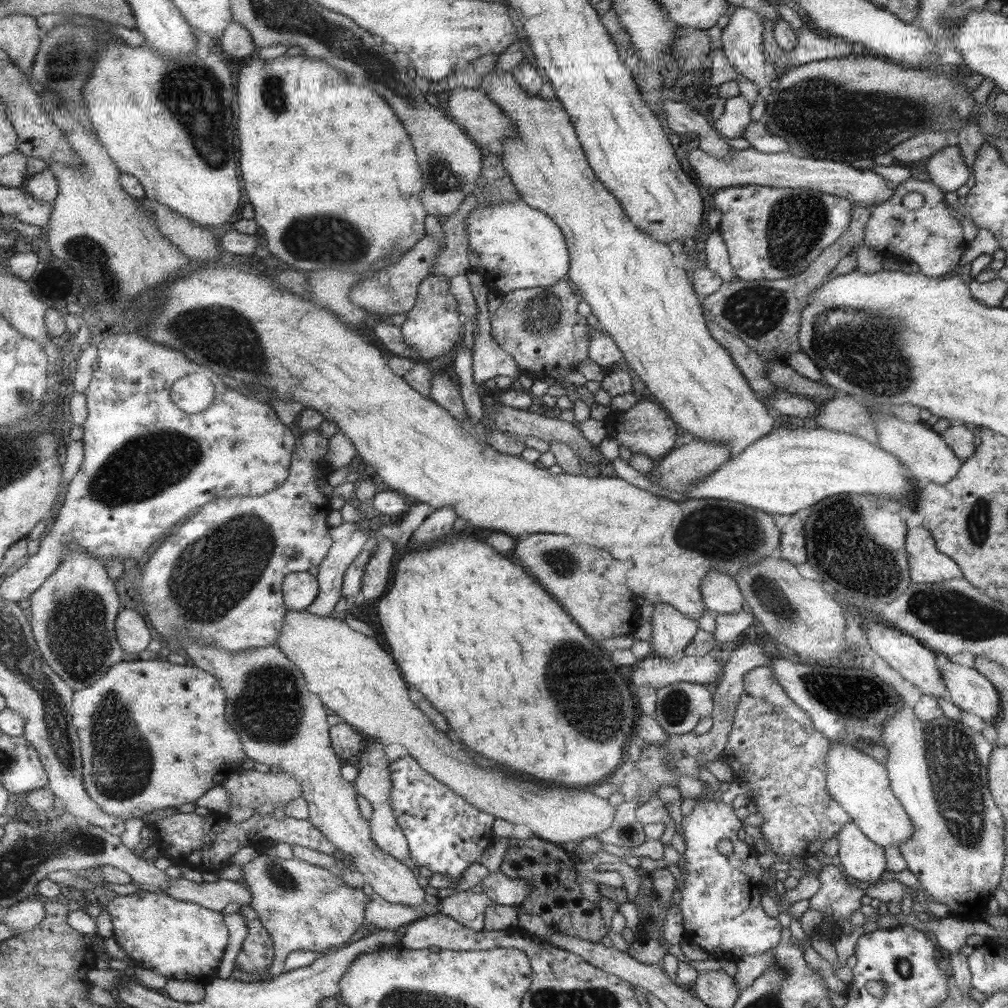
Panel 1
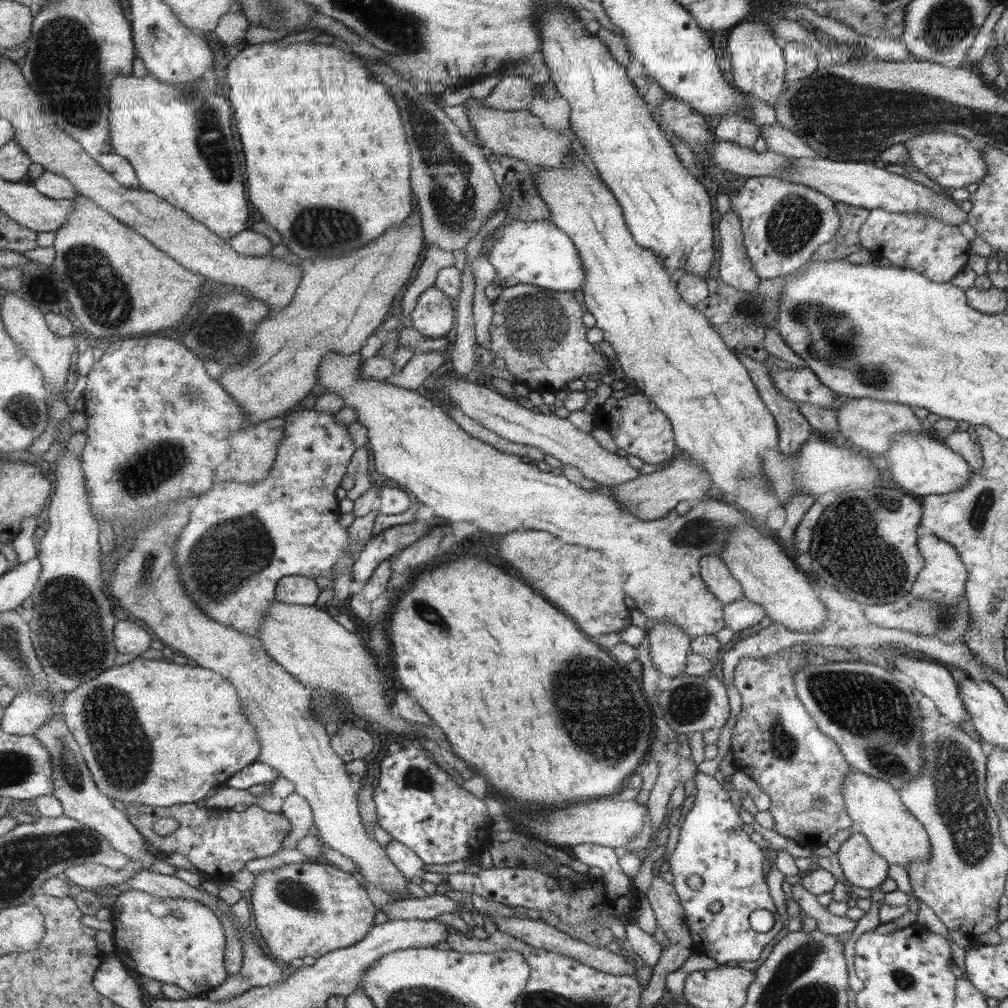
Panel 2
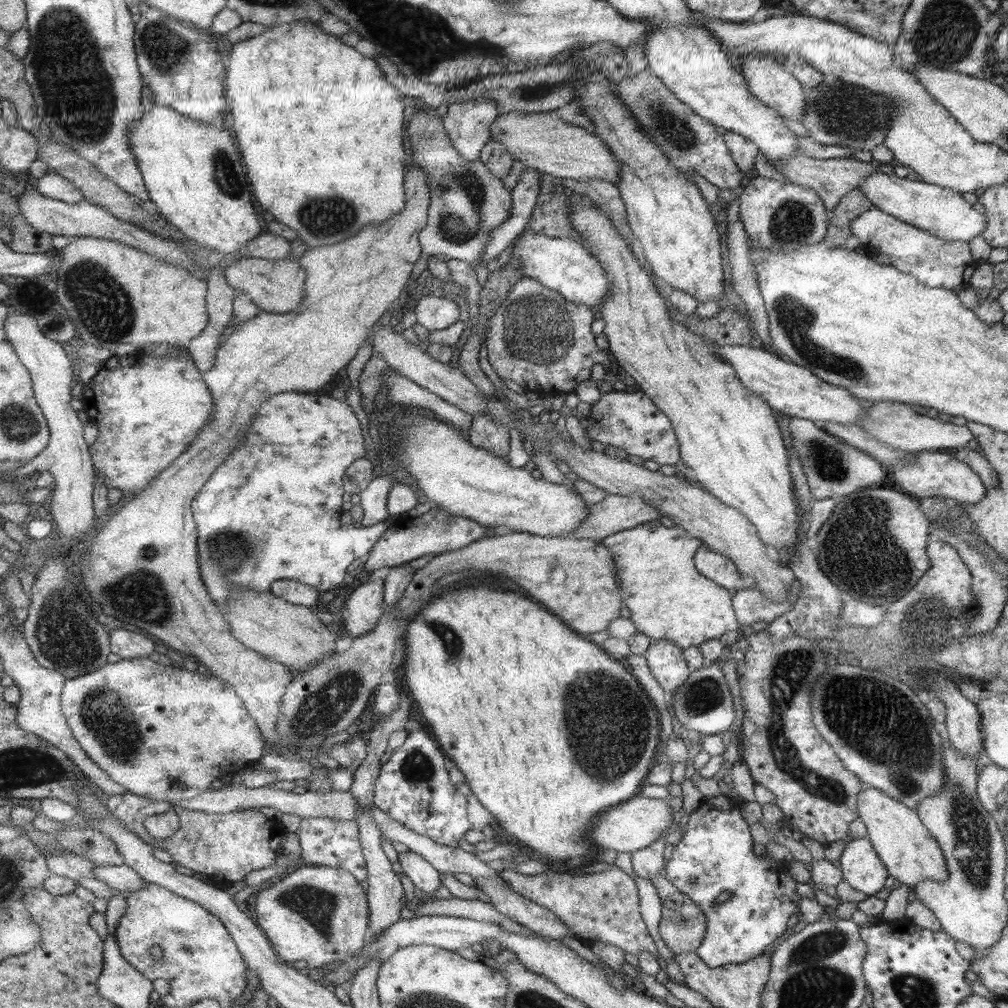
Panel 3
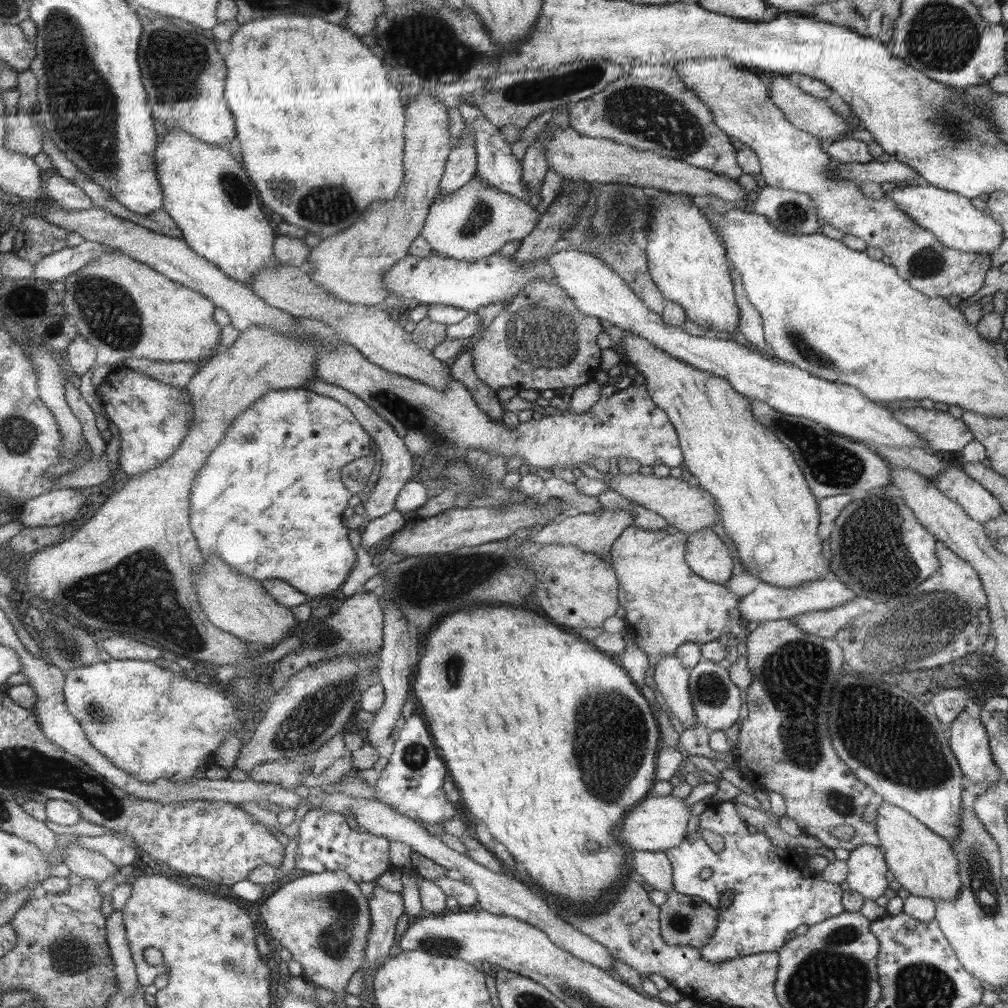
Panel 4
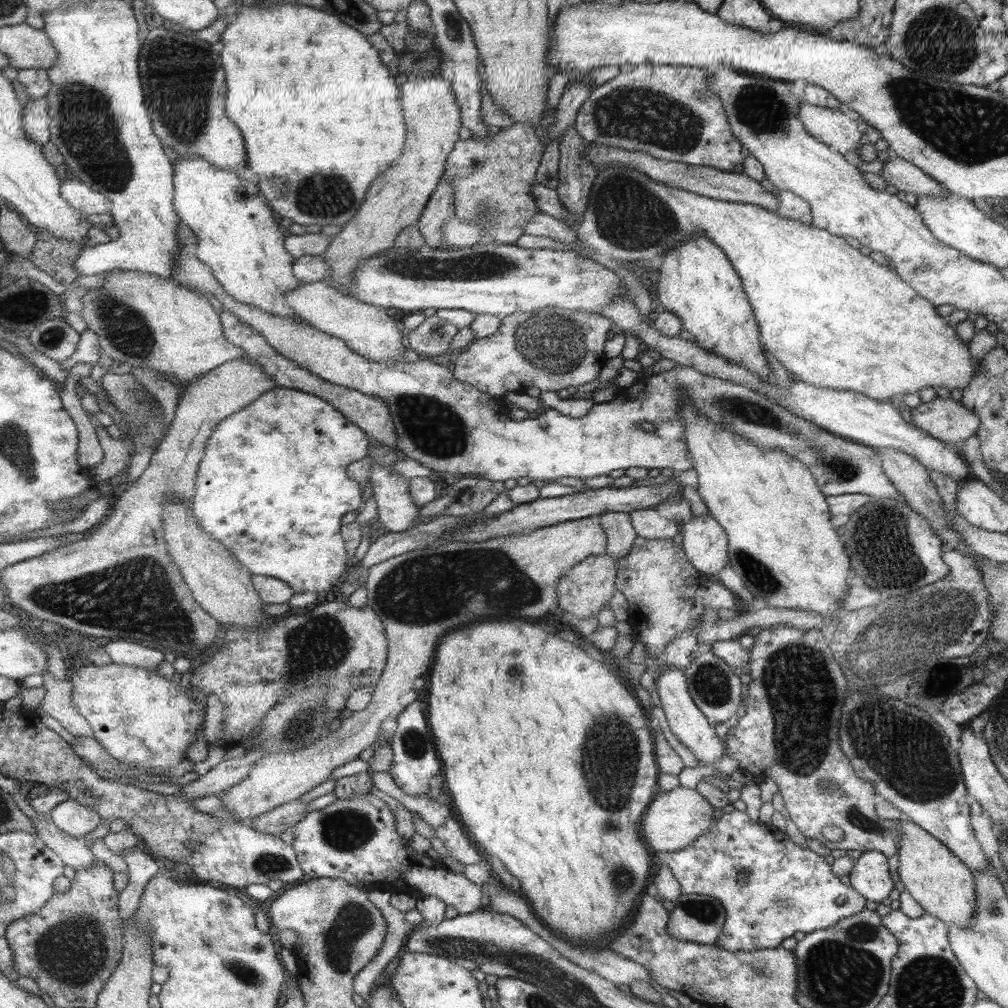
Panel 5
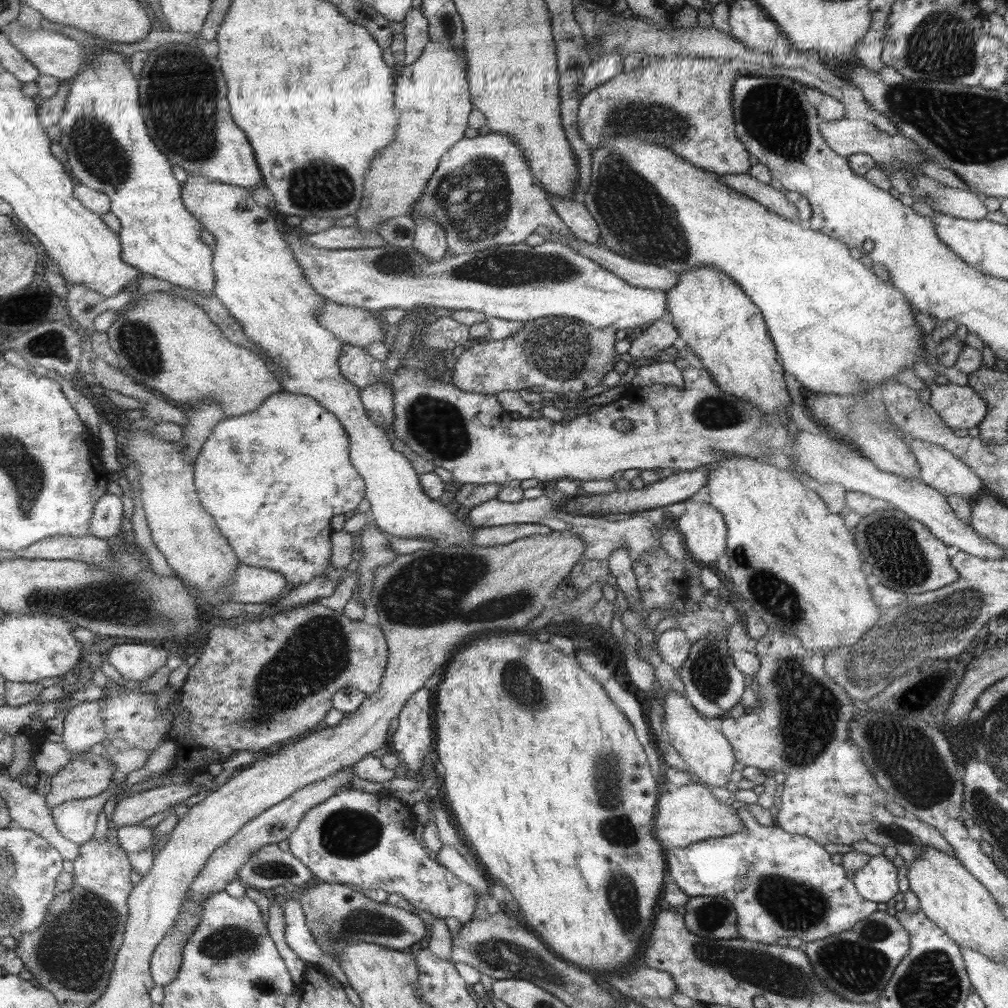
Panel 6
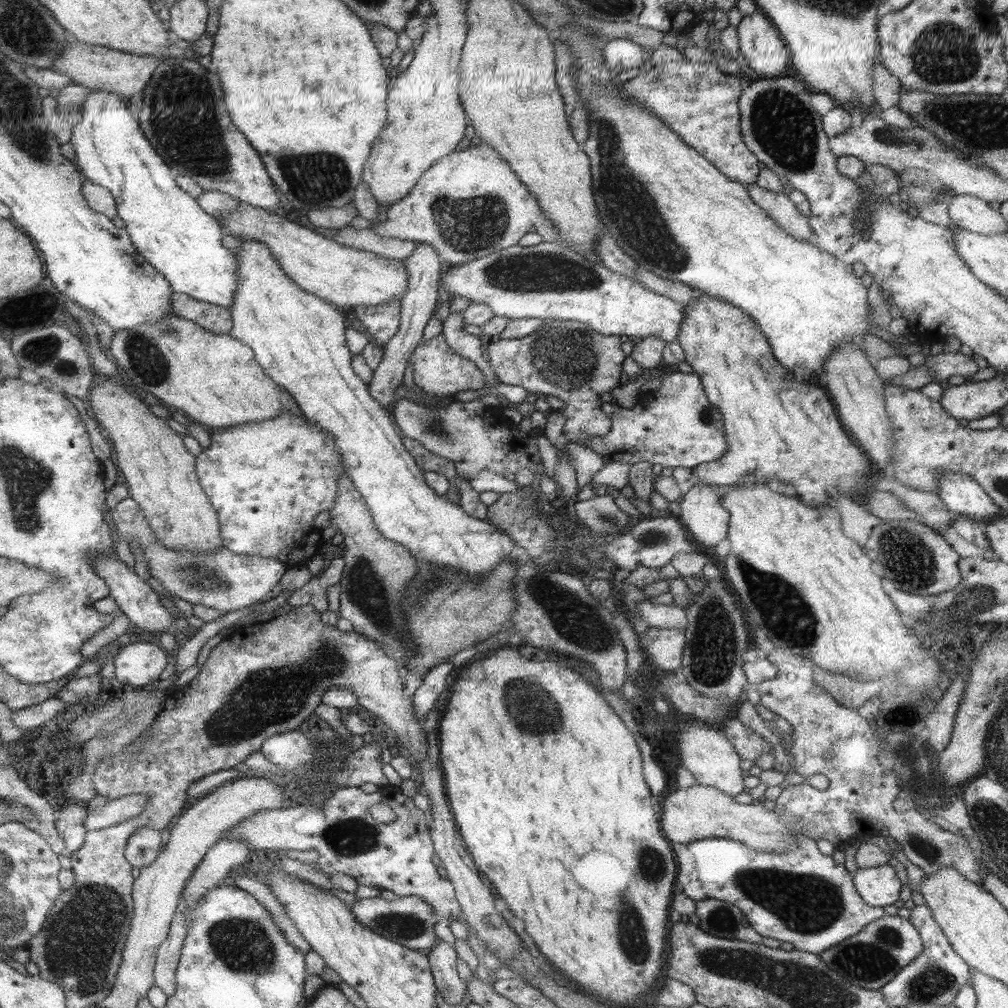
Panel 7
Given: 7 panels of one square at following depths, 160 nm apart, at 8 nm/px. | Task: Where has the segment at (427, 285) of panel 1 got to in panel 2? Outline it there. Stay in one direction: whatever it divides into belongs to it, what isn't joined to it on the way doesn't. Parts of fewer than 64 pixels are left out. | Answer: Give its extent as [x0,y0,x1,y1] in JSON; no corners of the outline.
[409,285,455,340]

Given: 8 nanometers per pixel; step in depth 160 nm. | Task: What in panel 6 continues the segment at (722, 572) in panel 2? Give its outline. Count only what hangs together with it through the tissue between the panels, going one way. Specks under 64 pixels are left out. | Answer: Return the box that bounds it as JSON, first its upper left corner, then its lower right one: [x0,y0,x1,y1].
[673,501,725,564]

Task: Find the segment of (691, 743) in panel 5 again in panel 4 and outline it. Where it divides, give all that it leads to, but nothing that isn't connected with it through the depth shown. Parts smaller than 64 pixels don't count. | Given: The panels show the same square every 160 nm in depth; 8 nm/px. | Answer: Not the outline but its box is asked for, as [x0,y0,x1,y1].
[653,654,695,729]

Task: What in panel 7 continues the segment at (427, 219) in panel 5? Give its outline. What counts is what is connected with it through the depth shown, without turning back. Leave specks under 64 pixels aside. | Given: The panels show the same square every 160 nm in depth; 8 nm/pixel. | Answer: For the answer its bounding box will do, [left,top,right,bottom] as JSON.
[368,243,444,407]

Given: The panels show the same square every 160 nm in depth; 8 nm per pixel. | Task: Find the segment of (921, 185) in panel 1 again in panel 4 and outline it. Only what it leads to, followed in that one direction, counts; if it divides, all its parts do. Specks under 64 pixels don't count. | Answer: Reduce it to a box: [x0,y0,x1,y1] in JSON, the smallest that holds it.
[667,57,991,302]

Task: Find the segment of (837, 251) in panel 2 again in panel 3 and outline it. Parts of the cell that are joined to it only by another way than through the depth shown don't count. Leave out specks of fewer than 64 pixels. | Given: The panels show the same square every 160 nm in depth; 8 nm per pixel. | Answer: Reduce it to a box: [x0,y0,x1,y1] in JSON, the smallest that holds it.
[824,189,871,247]

